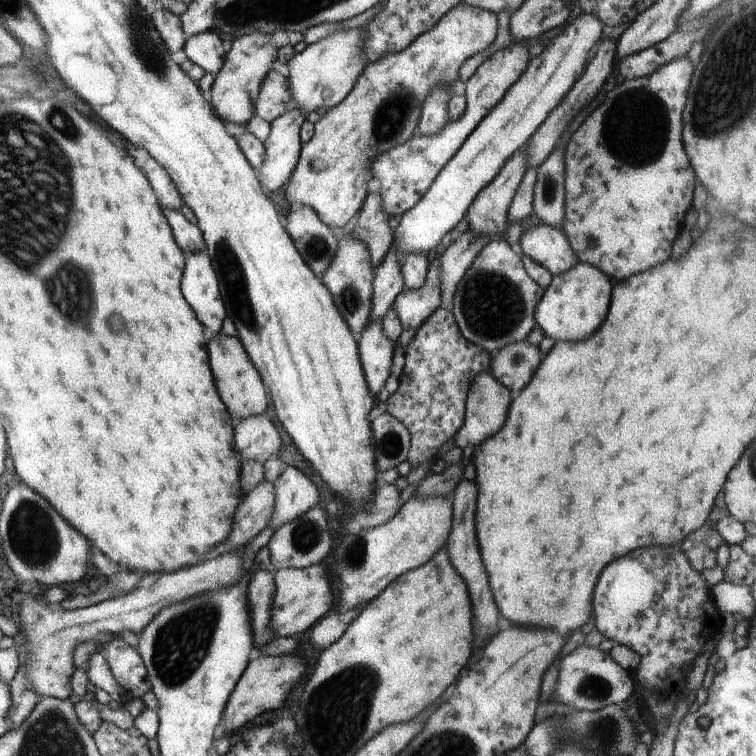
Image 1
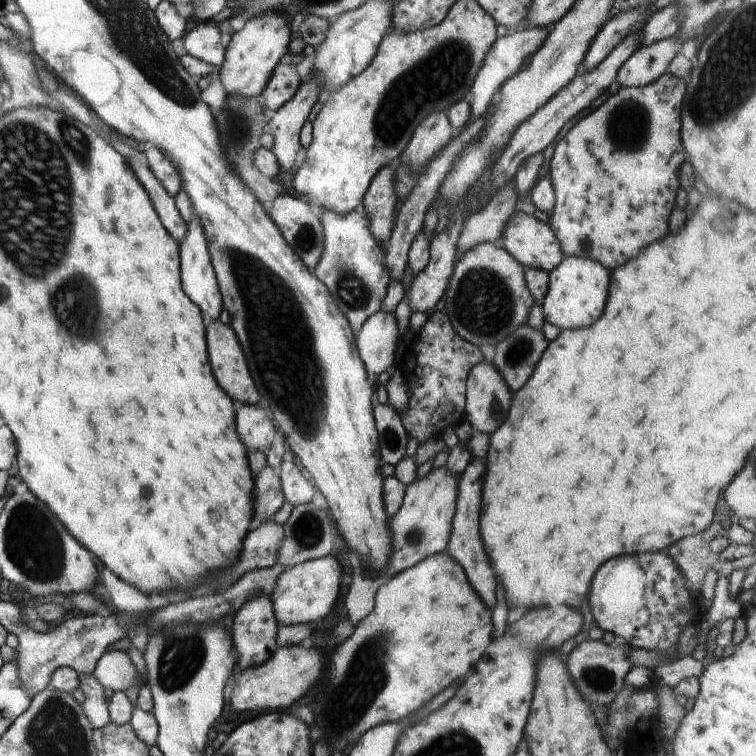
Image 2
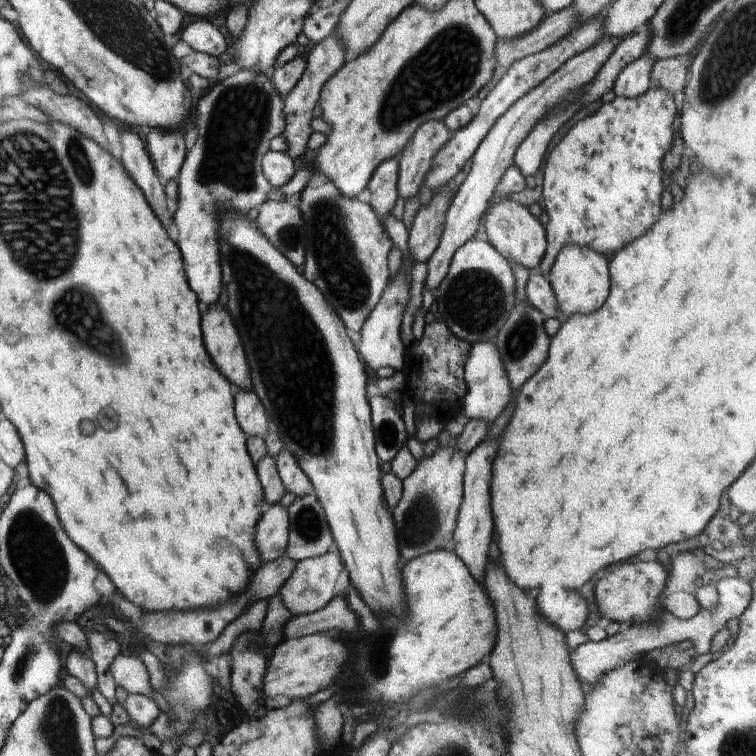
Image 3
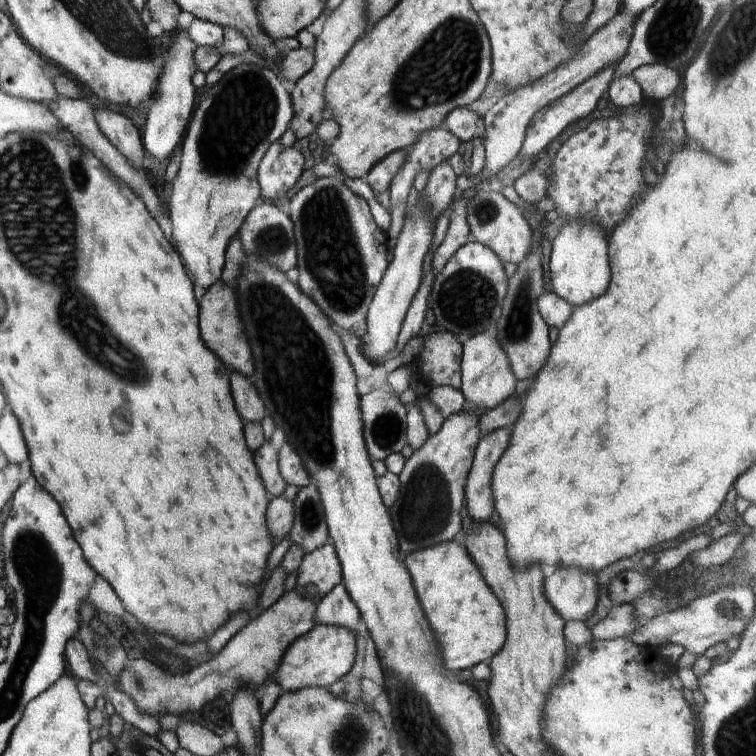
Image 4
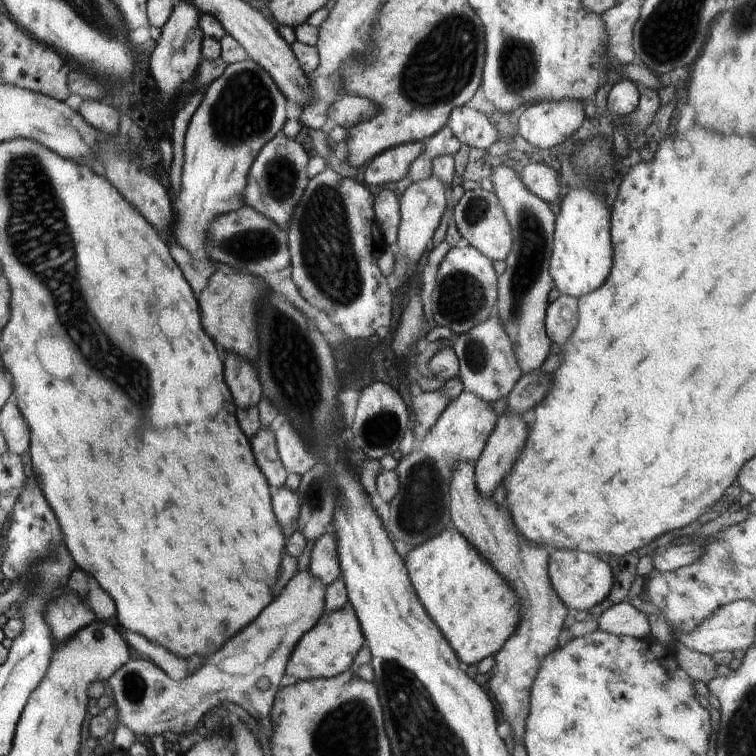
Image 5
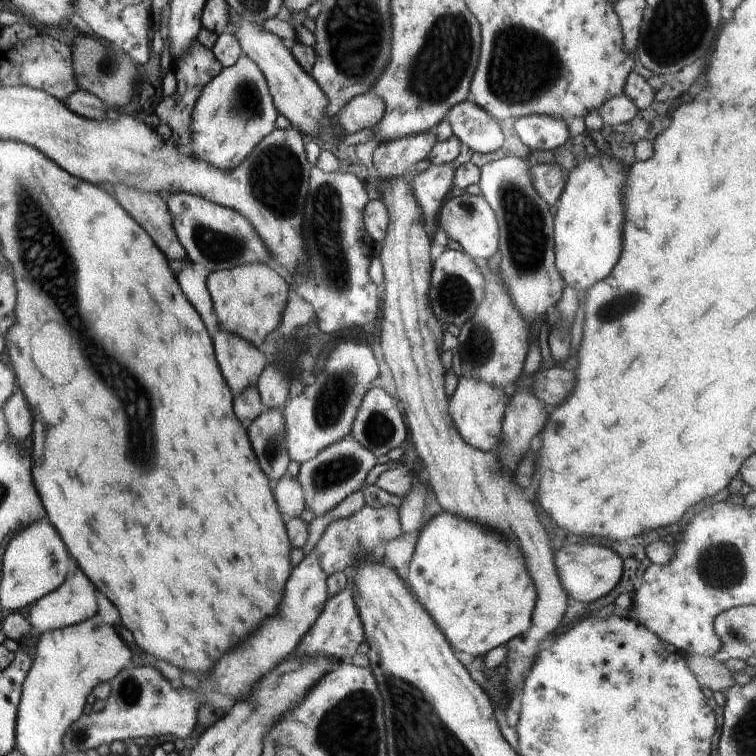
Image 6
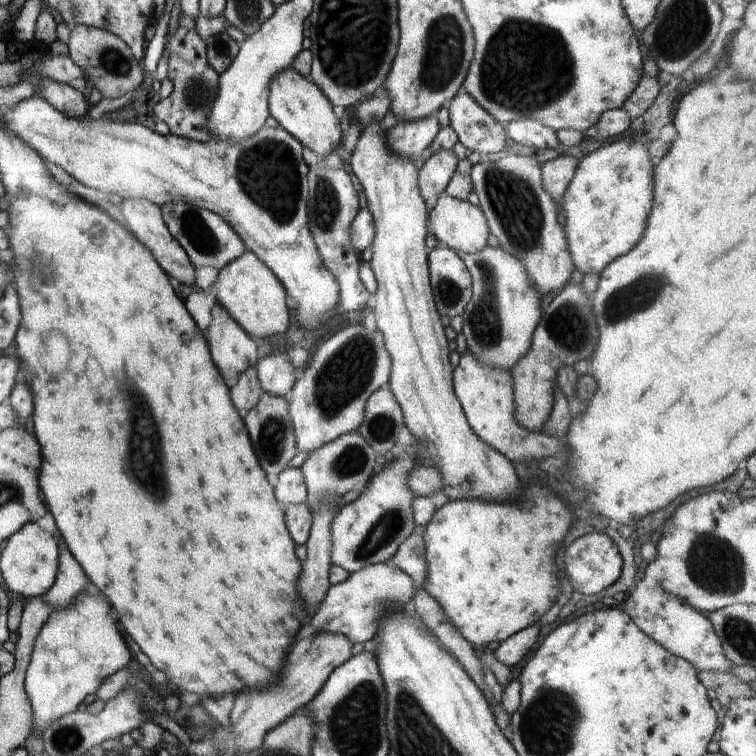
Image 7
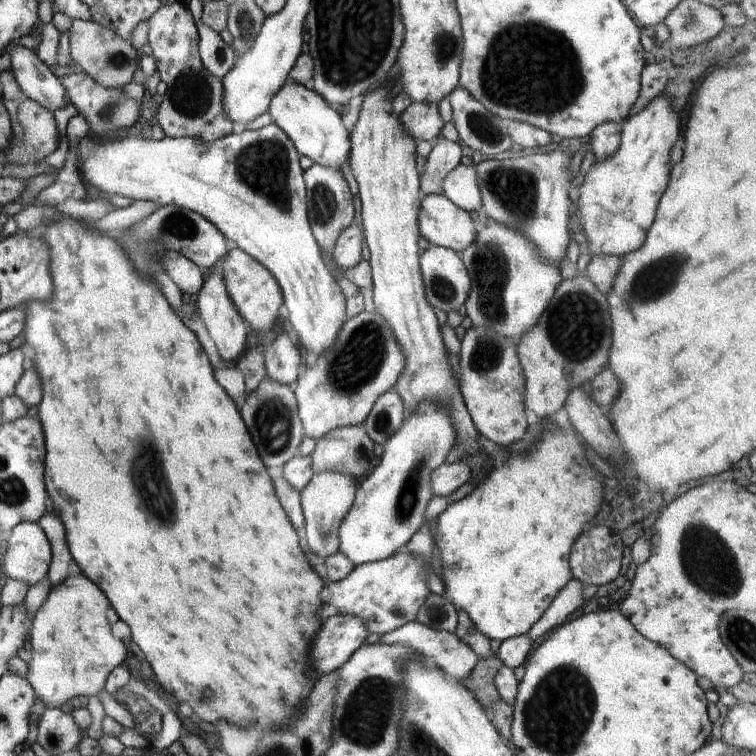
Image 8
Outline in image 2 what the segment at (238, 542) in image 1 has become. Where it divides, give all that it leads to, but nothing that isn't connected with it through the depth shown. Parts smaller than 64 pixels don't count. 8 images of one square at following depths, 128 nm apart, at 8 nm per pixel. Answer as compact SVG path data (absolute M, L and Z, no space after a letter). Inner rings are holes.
M266 465L255 479L255 505L253 508L255 524L262 524L272 518L285 502L281 480L276 470Z

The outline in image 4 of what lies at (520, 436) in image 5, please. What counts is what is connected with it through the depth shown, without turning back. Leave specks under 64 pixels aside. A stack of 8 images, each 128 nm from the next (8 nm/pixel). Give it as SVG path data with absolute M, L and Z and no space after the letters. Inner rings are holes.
M503 427L482 436L476 446L474 459L464 488L468 516L476 524L484 524L491 518L494 508L490 480L500 456L508 447L511 431Z

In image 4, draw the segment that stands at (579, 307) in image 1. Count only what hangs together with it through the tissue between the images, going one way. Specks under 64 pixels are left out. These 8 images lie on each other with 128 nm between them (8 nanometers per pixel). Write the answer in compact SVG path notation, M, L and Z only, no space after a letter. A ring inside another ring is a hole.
M566 221L560 232L552 240L550 256L550 277L548 287L566 300L573 308L596 300L606 293L611 280L611 270L608 251L608 235L596 224L585 221Z

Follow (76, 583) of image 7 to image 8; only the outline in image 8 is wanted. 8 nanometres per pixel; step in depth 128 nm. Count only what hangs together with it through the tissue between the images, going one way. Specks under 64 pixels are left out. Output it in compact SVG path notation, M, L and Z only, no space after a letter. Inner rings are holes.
M49 507L48 511L39 522L44 530L44 534L52 546L52 562L49 567L48 580L51 588L58 586L60 582L64 582L64 578L70 574L74 568L74 560L72 559L68 542L66 540L66 529L62 520L56 516L56 513Z

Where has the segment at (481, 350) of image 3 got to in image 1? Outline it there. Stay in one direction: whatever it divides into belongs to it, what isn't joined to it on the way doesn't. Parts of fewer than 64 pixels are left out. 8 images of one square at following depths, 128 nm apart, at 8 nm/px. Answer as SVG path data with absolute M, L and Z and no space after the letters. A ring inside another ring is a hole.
M491 371L480 372L471 382L465 402L465 419L462 428L453 438L455 445L462 449L468 444L476 447L487 438L494 436L504 426L511 400L511 392L494 378Z

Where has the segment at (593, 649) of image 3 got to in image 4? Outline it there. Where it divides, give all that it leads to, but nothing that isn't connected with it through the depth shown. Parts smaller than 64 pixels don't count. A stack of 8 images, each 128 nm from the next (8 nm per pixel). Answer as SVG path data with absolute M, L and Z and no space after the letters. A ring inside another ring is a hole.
M741 585L740 587L721 589L716 593L700 595L681 609L660 612L647 624L640 624L640 627L631 636L624 638L640 647L678 644L685 651L701 656L711 646L721 642L727 643L734 636L740 637L754 614L755 597L752 588Z

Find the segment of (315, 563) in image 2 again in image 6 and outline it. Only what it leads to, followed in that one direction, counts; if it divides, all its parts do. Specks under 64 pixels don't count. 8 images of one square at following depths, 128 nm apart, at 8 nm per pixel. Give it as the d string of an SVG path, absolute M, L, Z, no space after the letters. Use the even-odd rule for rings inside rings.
M389 503L387 506L378 508L378 510L366 505L364 508L360 508L358 512L354 512L352 516L348 516L348 518L330 522L324 535L316 544L314 552L318 556L320 568L327 576L336 574L336 572L349 573L356 566L356 560L358 560L362 550L366 550L368 556L372 556L372 560L383 560L388 540L398 538L400 534L403 534L403 532L395 504Z

